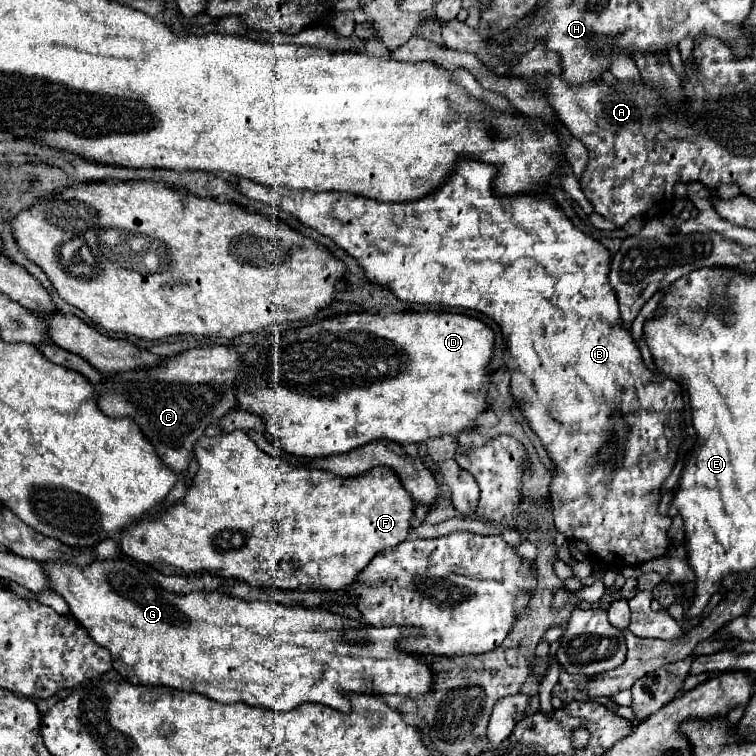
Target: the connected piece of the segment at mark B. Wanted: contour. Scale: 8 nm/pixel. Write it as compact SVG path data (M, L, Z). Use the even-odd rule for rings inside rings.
M462 160L456 166L456 172L448 178L448 182L438 188L436 192L432 192L426 198L414 200L414 202L406 202L406 204L388 204L388 202L376 202L364 196L356 196L350 192L310 192L310 190L288 190L288 188L272 188L272 186L262 186L256 182L250 182L246 178L232 178L230 182L234 184L236 190L240 190L242 194L246 194L252 200L258 202L266 202L270 206L278 206L290 214L294 214L304 226L314 228L316 232L320 232L322 236L328 236L330 240L334 240L334 244L342 250L346 250L352 258L358 260L360 268L364 270L364 276L368 278L368 282L388 288L394 292L396 298L404 300L404 302L416 302L416 304L444 304L444 306L466 306L470 310L482 312L486 316L490 316L502 330L502 336L506 340L506 356L504 356L504 364L510 372L510 394L512 398L518 402L518 408L522 410L524 418L528 420L530 428L538 434L542 446L546 448L550 460L554 462L554 478L550 482L550 502L552 502L552 514L554 514L554 526L558 532L562 532L566 536L566 540L582 540L588 544L588 558L598 560L598 562L614 562L614 564L624 564L624 566L642 566L644 562L656 560L660 558L666 550L668 550L668 530L672 524L672 518L668 514L660 514L658 512L658 494L668 478L668 474L674 468L676 462L676 454L678 448L684 440L684 432L680 432L678 422L682 422L682 410L684 410L684 400L682 400L682 392L678 384L670 384L670 378L660 378L660 374L648 372L646 374L646 365L642 355L639 352L637 344L632 340L630 330L624 328L622 316L620 316L620 308L618 308L618 298L616 292L612 290L610 282L608 282L608 274L610 274L610 252L602 246L602 243L584 232L576 234L576 242L572 242L572 222L564 216L564 212L554 206L554 202L546 196L516 196L516 198L498 198L492 194L492 178L496 176L496 166L492 164L484 164L478 160ZM614 414L620 414L624 418L626 424L626 440L624 440L624 458L620 462L620 466L616 464L616 448L618 448L618 434L616 434L616 422L614 422ZM658 438L668 440L670 444L670 452L666 458L660 458L658 450L656 450L656 440ZM612 446L614 452L610 456L608 462L600 460L600 452Z

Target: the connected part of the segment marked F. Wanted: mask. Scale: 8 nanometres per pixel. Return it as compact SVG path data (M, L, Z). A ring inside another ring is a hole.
M234 430L234 432L226 432L220 436L202 436L198 440L198 444L194 446L194 456L198 462L198 470L192 478L192 484L186 492L186 496L182 500L178 500L176 504L168 506L160 516L144 516L142 520L136 520L134 524L130 524L128 528L124 528L120 532L120 552L136 562L148 564L150 568L156 568L158 572L166 574L166 576L206 576L206 574L216 574L222 576L224 580L240 580L246 582L248 586L268 586L268 588L276 588L276 590L298 590L300 584L306 586L302 590L316 590L316 592L338 592L344 590L348 584L352 584L358 576L360 570L364 570L364 566L374 558L374 554L378 554L384 548L396 546L402 540L406 540L408 536L408 528L412 524L412 516L414 516L414 500L412 496L402 488L402 482L398 480L398 476L394 474L394 470L386 468L386 466L378 466L372 468L360 476L352 476L352 478L342 478L342 476L334 476L328 470L310 470L306 466L294 466L288 464L280 458L270 456L268 452L260 450L246 432L242 430Z

